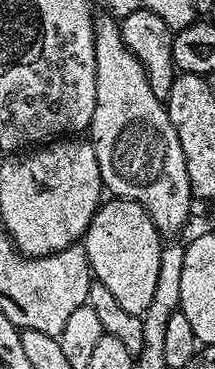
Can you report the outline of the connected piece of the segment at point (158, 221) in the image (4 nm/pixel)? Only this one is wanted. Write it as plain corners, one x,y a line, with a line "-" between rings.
97,16
94,20
94,119
90,126
90,140
98,159
98,171
103,188
113,198
133,201
148,212
161,238
176,239
184,229
192,213
194,194
190,187
190,175
186,171
186,159
182,155
182,143
178,143
178,131
170,123
165,102
150,91
150,83
142,63
126,47
122,39
120,22
115,16

